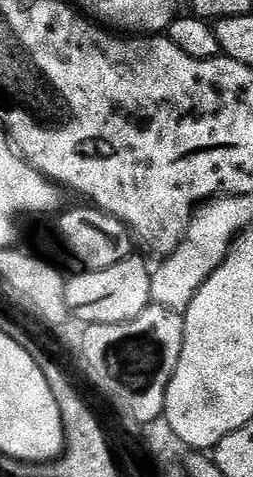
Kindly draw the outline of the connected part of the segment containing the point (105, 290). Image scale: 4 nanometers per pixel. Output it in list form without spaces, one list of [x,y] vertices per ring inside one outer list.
[[[132,253],[128,258],[97,271],[81,270],[73,279],[65,282],[65,304],[68,314],[80,325],[118,325],[122,321],[134,321],[138,313],[142,313],[152,303],[150,285],[152,271],[144,264],[144,259],[138,253]]]

